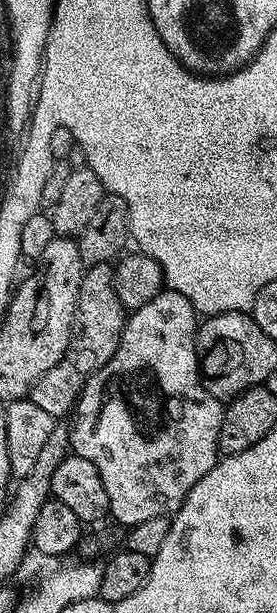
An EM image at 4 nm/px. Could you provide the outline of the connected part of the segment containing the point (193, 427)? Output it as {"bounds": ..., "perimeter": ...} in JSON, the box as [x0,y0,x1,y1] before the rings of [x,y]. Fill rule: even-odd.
{"bounds":[70,291,224,527],"perimeter":[[[165,291],[159,293],[154,299],[150,299],[150,303],[146,303],[142,307],[131,310],[130,316],[124,322],[124,328],[121,331],[120,342],[117,344],[117,350],[114,351],[114,355],[105,363],[86,383],[86,387],[80,393],[80,400],[76,402],[76,408],[74,410],[74,418],[76,417],[76,426],[73,424],[70,429],[70,449],[73,454],[82,459],[90,459],[90,463],[94,463],[94,467],[98,467],[98,475],[102,475],[102,484],[106,486],[106,499],[108,500],[108,511],[111,520],[116,520],[118,524],[124,525],[123,527],[131,527],[142,523],[146,519],[154,519],[155,517],[162,517],[165,514],[175,514],[176,510],[180,508],[180,505],[188,498],[188,492],[208,474],[218,460],[218,454],[220,453],[220,444],[218,443],[218,431],[222,427],[222,415],[224,414],[224,405],[222,404],[221,398],[210,395],[210,391],[204,386],[204,378],[200,376],[200,360],[196,354],[196,331],[198,328],[198,311],[190,303],[190,299],[186,295],[181,293],[173,293],[171,291]]]}

